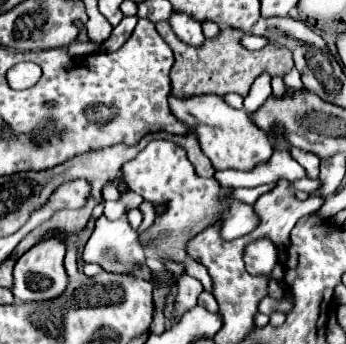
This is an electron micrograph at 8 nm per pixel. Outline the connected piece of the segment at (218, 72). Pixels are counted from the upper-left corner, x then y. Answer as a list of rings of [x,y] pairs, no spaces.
[[[170,22],[156,24],[158,34],[172,46],[176,62],[172,66],[172,92],[174,96],[192,96],[192,94],[228,94],[236,92],[246,96],[254,78],[262,72],[270,76],[284,76],[292,66],[292,52],[280,46],[264,46],[262,50],[248,50],[240,44],[244,32],[222,28],[216,38],[206,38],[204,46],[188,46],[172,34]]]

